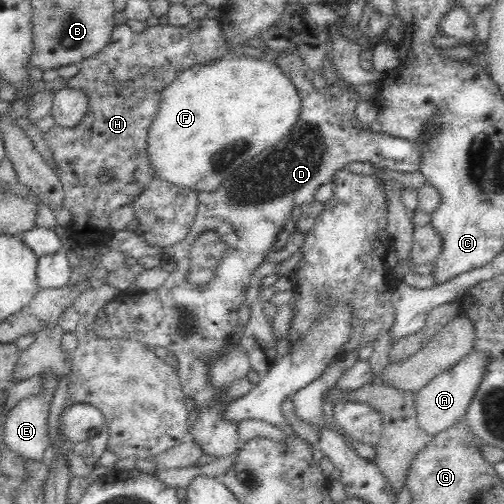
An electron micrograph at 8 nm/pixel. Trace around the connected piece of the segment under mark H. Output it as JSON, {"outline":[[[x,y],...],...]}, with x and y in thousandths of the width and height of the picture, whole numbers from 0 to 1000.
{"outline":[[[419,28],[365,52],[315,46],[282,63],[266,63],[250,46],[230,50],[212,89],[198,103],[153,125],[155,147],[137,155],[129,173],[171,185],[175,222],[159,246],[143,254],[109,252],[85,264],[111,321],[109,343],[125,369],[123,411],[137,417],[143,429],[137,452],[123,458],[131,484],[202,482],[218,474],[224,454],[214,446],[216,429],[238,411],[258,407],[262,395],[290,377],[292,365],[310,353],[292,304],[292,262],[313,222],[319,183],[363,139],[454,111],[454,99],[438,48],[429,30]]]}

